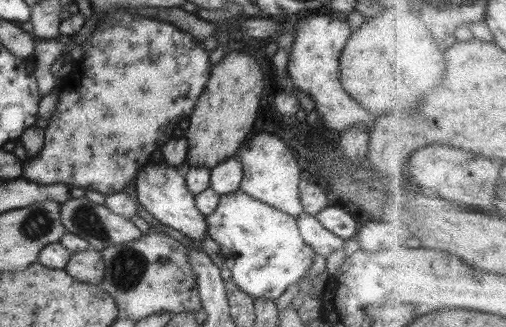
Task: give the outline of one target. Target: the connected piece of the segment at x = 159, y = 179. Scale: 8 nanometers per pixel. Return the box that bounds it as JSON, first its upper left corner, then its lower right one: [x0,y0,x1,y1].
[134,160,207,242]

